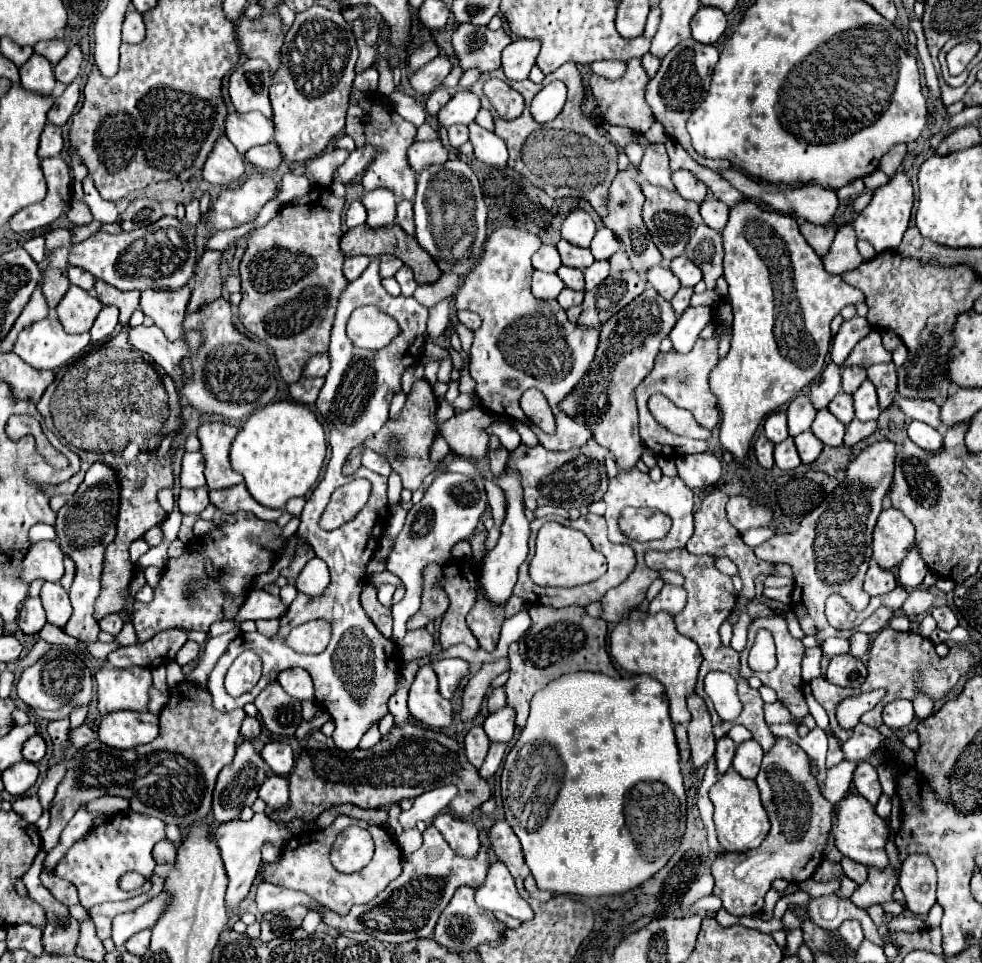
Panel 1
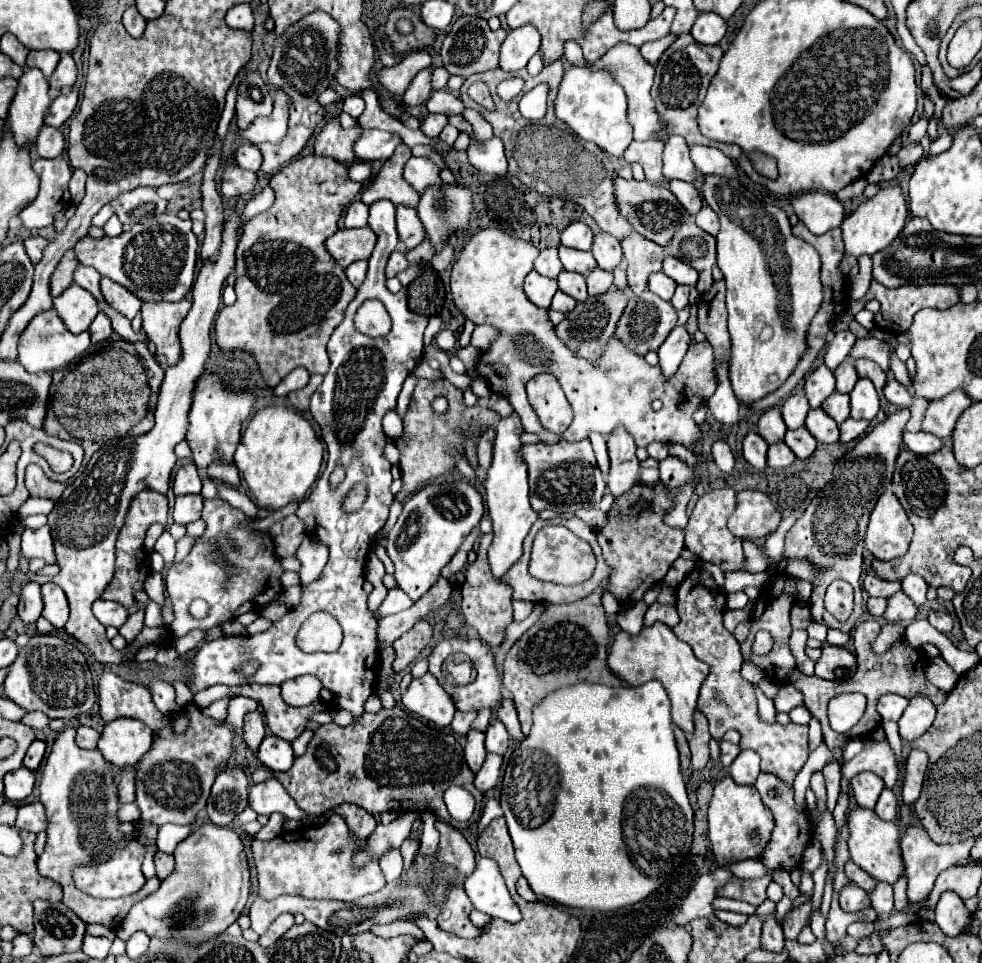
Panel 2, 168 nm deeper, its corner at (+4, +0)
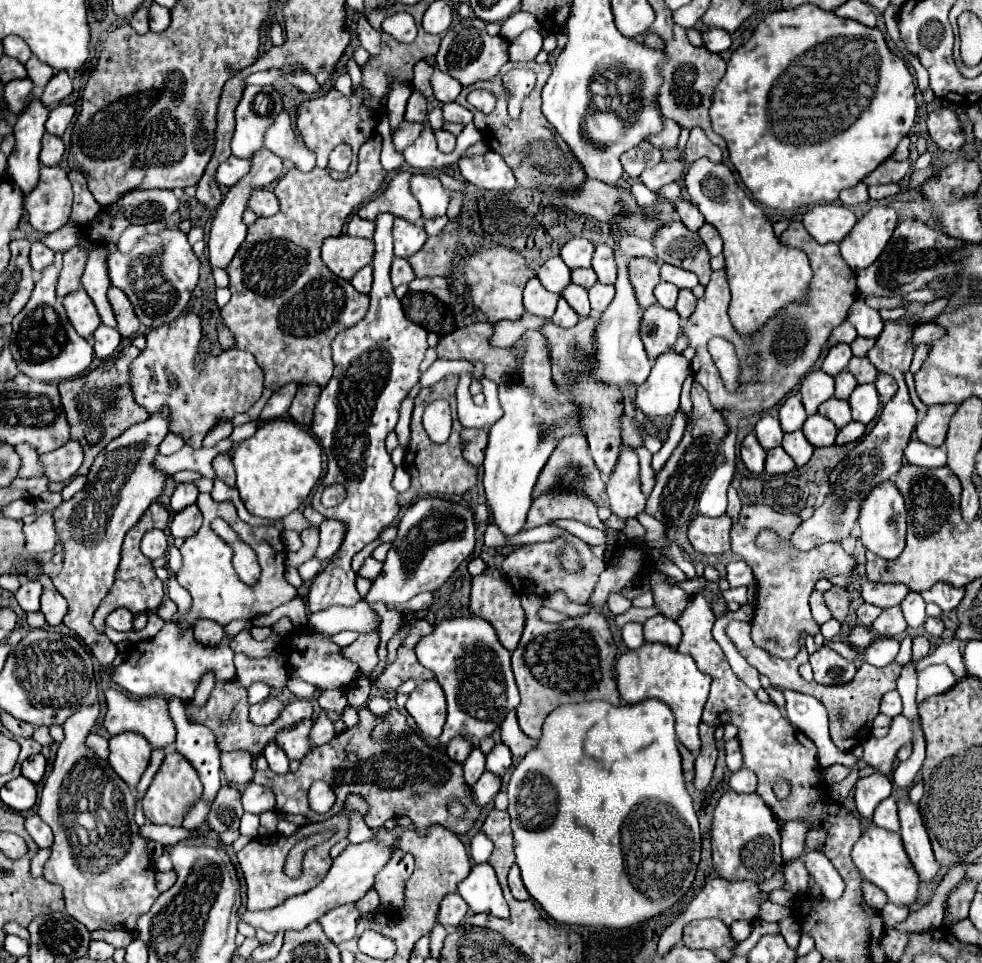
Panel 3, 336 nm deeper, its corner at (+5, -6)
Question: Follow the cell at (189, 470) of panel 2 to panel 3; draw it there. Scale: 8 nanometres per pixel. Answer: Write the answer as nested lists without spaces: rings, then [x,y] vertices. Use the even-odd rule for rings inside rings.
[[[182,483],[176,487],[174,495],[172,495],[172,501],[170,501],[170,507],[174,513],[182,511],[184,507],[188,505],[194,505],[196,503],[196,497],[198,497],[198,489],[192,485],[192,483]]]

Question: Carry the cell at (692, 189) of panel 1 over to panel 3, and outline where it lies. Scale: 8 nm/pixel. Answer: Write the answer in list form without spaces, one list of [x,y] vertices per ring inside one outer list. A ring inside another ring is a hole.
[[[678,199],[678,201],[676,201],[676,211],[678,211],[682,223],[684,223],[686,227],[690,227],[690,231],[698,231],[698,229],[704,225],[704,217],[702,217],[702,213],[700,213],[698,207],[692,205],[690,201]]]

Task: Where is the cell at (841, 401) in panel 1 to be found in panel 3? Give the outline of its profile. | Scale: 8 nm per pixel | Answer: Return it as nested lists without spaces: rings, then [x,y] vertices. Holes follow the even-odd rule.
[[[830,397],[828,401],[824,401],[824,403],[818,407],[818,413],[824,415],[824,417],[828,417],[838,429],[852,421],[848,401],[842,401],[842,399],[836,399],[836,397]]]

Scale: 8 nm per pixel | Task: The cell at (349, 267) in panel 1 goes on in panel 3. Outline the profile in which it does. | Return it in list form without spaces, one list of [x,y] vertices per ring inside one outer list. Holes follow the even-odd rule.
[[[368,265],[368,267],[364,267],[364,269],[360,269],[354,277],[352,277],[352,281],[350,281],[352,285],[354,285],[354,289],[356,291],[360,291],[360,293],[370,293],[370,289],[372,289],[372,267]]]

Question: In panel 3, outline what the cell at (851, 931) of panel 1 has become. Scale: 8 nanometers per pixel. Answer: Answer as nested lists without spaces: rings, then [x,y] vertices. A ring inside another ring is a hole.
[[[808,851],[804,855],[804,865],[810,871],[810,877],[820,885],[826,899],[838,899],[844,891],[844,881],[830,863],[830,859],[820,851]]]

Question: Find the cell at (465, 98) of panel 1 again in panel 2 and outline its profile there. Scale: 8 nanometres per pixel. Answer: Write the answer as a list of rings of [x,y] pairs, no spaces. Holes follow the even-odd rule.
[[[427,115],[425,121],[421,123],[421,131],[427,137],[439,137],[439,133],[447,123],[449,123],[449,115]]]

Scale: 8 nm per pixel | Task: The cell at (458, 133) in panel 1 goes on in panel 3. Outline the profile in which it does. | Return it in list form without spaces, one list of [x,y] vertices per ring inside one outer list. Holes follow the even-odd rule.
[[[440,129],[440,131],[434,131],[434,135],[436,135],[436,141],[438,141],[438,149],[440,149],[442,153],[454,151],[454,147],[456,147],[456,137],[454,137],[452,133]]]

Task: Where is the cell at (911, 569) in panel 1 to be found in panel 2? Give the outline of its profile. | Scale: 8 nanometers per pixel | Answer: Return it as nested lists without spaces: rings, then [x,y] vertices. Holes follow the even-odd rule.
[[[909,573],[909,575],[901,581],[901,585],[903,585],[903,591],[913,599],[913,603],[915,603],[917,607],[923,607],[923,603],[927,601],[927,599],[925,599],[925,593],[927,593],[927,583],[925,583],[925,579],[923,579],[921,575],[917,575],[917,573]]]

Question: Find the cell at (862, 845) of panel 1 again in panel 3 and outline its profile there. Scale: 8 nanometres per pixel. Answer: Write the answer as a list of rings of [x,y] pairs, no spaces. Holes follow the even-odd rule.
[[[874,823],[868,825],[868,829],[858,839],[858,843],[852,847],[852,861],[858,867],[858,871],[862,873],[862,877],[866,881],[878,885],[894,905],[908,907],[908,905],[916,903],[920,877],[918,877],[916,869],[912,867],[912,861],[908,859],[904,847],[902,847],[900,833],[886,831]]]

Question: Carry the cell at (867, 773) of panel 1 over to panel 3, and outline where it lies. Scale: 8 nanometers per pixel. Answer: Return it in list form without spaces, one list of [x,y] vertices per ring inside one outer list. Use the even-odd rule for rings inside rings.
[[[870,775],[870,777],[862,777],[856,783],[856,809],[860,813],[860,817],[864,819],[872,819],[874,809],[878,807],[880,801],[884,801],[890,793],[892,793],[892,781],[886,775]]]

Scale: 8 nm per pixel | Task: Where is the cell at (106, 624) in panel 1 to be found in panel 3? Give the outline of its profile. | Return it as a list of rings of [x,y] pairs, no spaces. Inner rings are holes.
[[[116,609],[116,611],[112,611],[108,615],[106,625],[110,625],[116,631],[130,631],[132,629],[132,621],[134,621],[134,615],[128,609]]]

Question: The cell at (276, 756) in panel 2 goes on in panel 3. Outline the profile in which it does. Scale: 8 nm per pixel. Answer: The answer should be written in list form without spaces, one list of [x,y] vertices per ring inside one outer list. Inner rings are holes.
[[[270,743],[266,749],[264,749],[264,757],[268,761],[268,767],[276,773],[288,773],[288,757],[284,755],[284,751],[276,745],[276,743]]]

